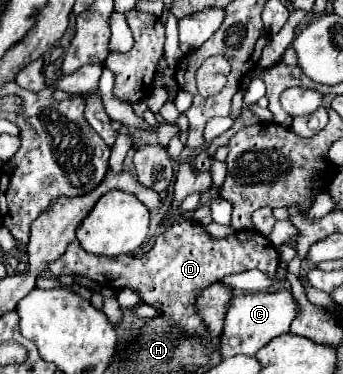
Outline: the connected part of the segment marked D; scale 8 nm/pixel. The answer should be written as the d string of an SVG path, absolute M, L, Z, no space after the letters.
M179 223L169 227L165 233L157 237L157 243L143 253L141 257L119 255L119 257L99 257L87 253L79 241L73 241L67 251L53 263L49 263L49 271L59 275L85 275L95 279L101 287L123 289L129 287L139 293L141 303L147 303L159 311L169 325L179 329L187 329L187 335L203 337L207 327L197 311L197 299L201 291L209 285L221 281L227 275L241 273L247 269L261 269L265 273L275 273L279 267L277 249L255 229L237 231L223 239L211 239L209 233L199 223Z

